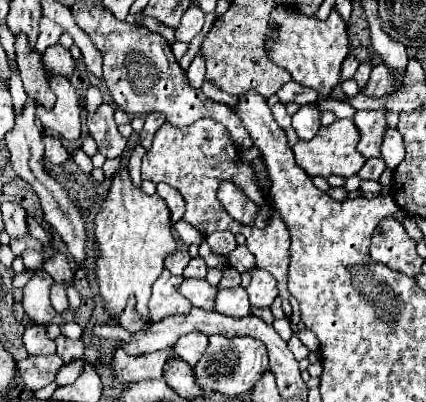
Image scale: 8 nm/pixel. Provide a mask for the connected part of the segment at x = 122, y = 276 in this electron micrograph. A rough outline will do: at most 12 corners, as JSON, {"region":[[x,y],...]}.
{"region":[[127,166],[95,216],[97,280],[119,320],[175,252],[171,212]]}

